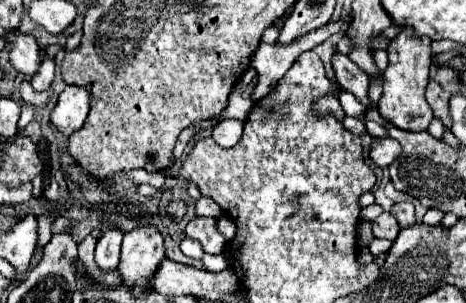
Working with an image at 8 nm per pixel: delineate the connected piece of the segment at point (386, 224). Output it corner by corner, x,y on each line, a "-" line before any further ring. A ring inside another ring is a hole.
382,212
378,218
372,220
372,234
376,238
386,238
386,240
396,240
400,232
400,226
396,218
390,212

